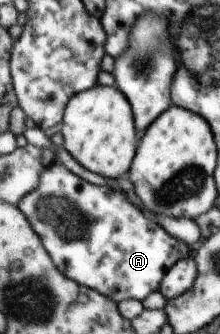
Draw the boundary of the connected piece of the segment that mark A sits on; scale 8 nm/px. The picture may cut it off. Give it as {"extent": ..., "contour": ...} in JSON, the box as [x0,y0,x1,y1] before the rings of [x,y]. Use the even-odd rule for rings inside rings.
{"extent":[16,160,189,303],"contour":[[[59,160],[40,172],[38,188],[23,196],[16,206],[26,210],[25,217],[34,222],[34,230],[38,230],[46,250],[54,254],[54,262],[58,262],[58,270],[62,274],[82,286],[97,290],[115,303],[126,299],[142,302],[148,294],[159,290],[164,274],[189,254],[186,242],[176,240],[159,224],[146,218],[121,191],[108,185],[92,184],[72,173]]]}

